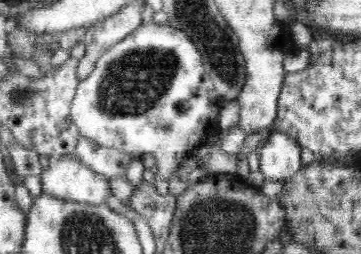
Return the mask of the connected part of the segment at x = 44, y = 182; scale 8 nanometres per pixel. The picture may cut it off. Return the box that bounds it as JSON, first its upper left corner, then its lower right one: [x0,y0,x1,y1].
[40,153,113,205]

